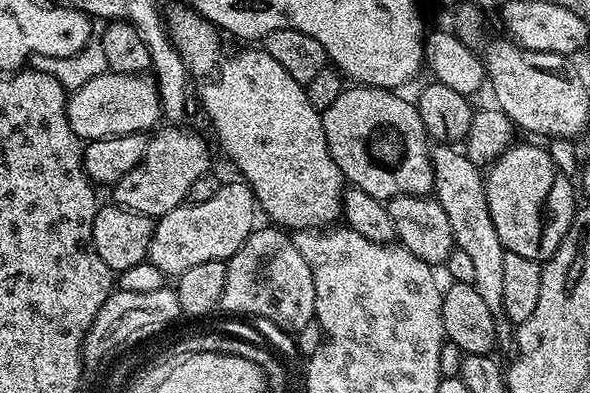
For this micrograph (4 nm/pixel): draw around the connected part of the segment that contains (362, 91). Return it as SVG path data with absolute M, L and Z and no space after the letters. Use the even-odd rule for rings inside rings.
M348 85L323 113L326 145L332 160L351 186L366 189L370 197L390 200L399 195L428 195L434 185L434 169L430 140L422 125L422 117L416 112L416 103L406 100L395 90L386 87Z

